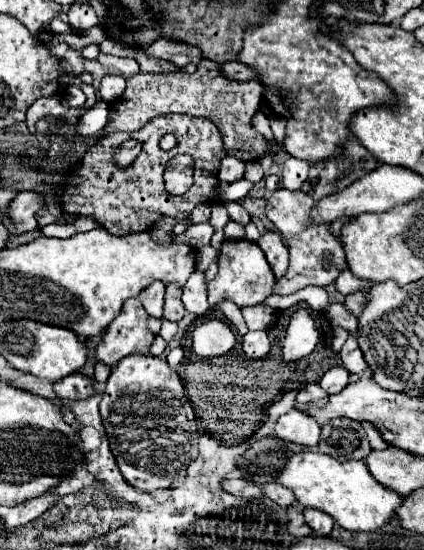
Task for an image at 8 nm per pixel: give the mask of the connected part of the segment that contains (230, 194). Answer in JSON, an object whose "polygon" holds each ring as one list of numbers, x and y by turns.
{"polygon":[[239,179,235,183,221,183,219,197,221,197,221,201,241,201,243,197,247,197,251,187,253,187,253,183,247,179]]}

